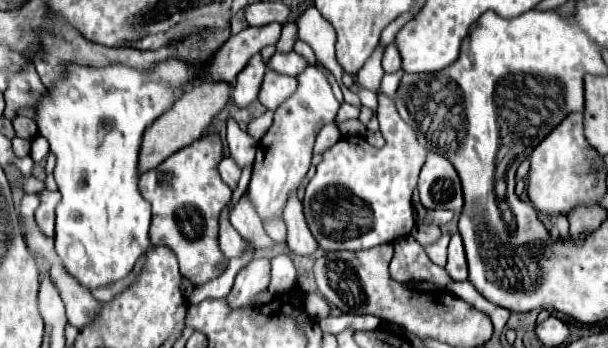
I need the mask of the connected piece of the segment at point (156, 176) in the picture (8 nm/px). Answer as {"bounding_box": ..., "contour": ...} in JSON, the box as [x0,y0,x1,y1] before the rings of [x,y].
{"bounding_box":[140,133,232,285],"contour":[[[208,133],[190,143],[188,147],[172,153],[156,169],[140,175],[140,195],[152,207],[150,241],[164,245],[178,257],[180,273],[192,281],[192,285],[206,283],[220,275],[220,261],[224,259],[218,247],[218,219],[220,211],[230,203],[232,189],[220,179],[218,163],[224,155],[220,135]]]}

